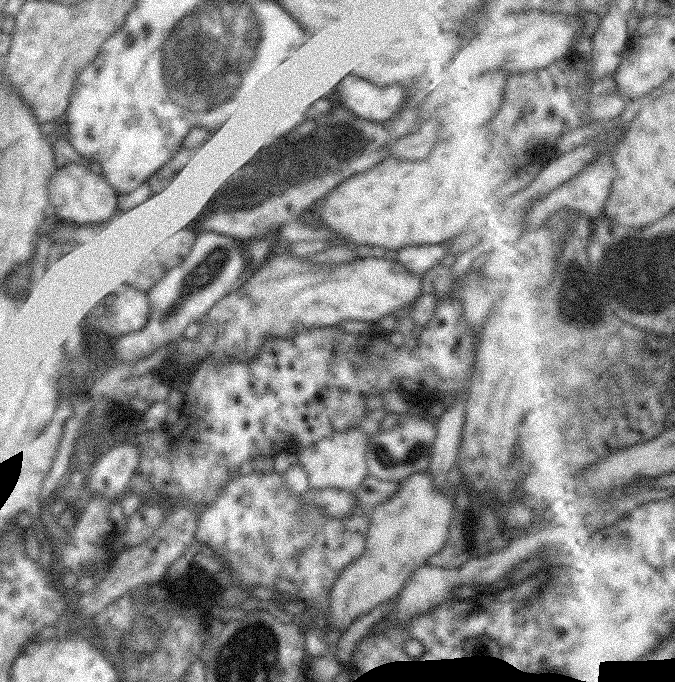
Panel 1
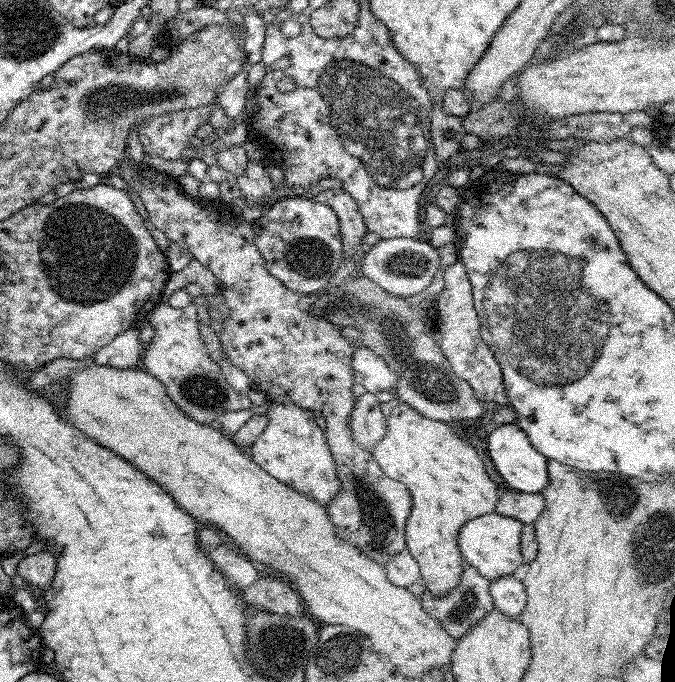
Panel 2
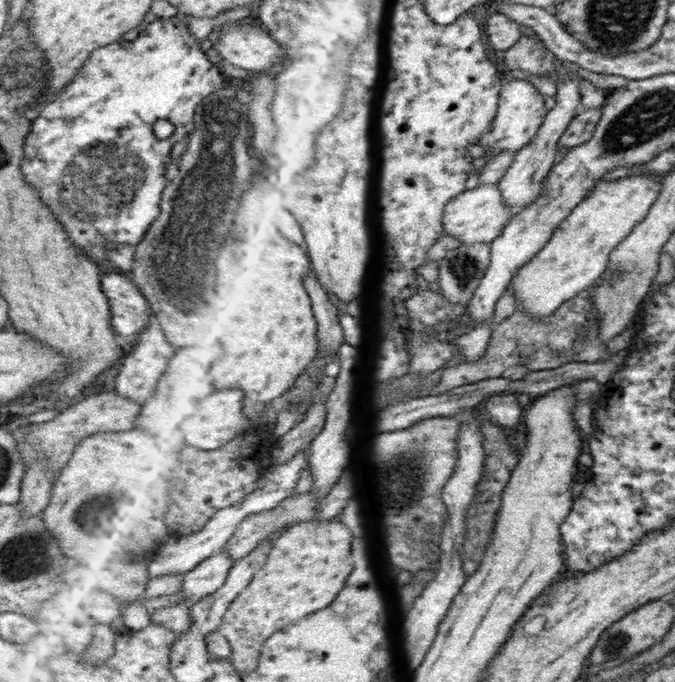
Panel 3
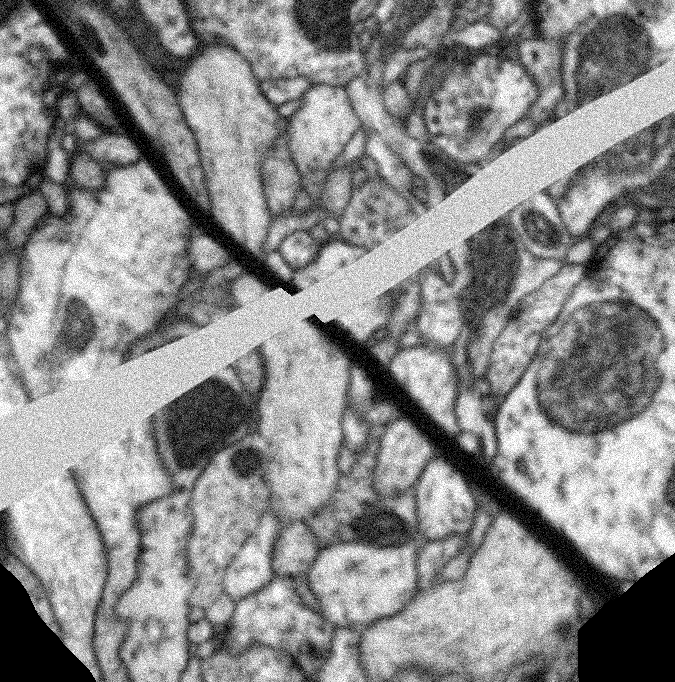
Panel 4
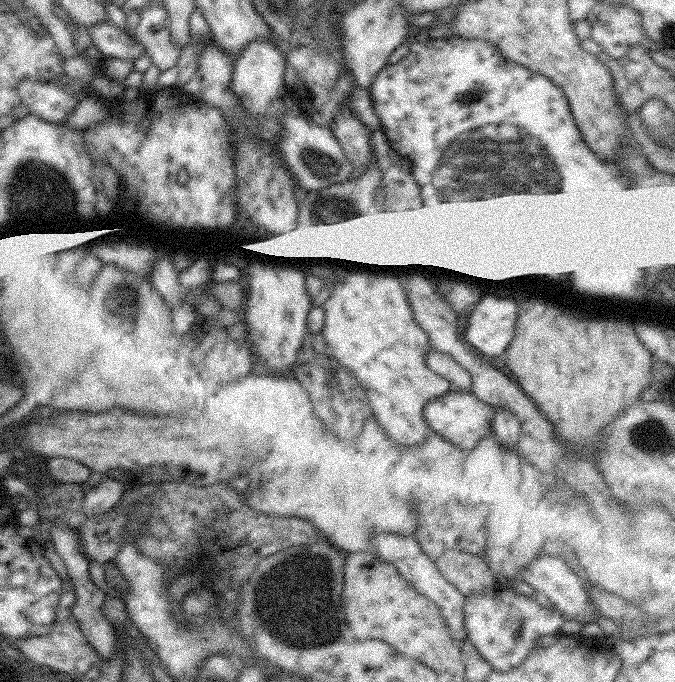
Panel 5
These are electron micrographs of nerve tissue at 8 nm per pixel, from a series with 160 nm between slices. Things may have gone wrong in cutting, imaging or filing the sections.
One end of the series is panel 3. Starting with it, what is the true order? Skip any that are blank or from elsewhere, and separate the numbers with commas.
3, 1, 5, 4, 2

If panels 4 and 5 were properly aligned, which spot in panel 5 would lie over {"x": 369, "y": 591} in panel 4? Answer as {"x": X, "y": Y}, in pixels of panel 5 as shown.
{"x": 531, "y": 539}

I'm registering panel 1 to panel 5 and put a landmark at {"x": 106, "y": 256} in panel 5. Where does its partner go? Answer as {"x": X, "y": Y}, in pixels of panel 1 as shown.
{"x": 365, "y": 460}

